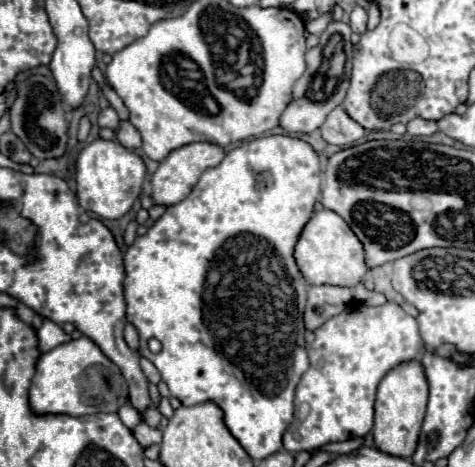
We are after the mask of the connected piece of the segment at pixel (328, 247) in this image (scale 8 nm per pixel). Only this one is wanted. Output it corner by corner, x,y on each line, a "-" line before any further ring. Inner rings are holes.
320,209
306,223
298,243
296,243
296,263
302,275
312,285
338,285
338,287
356,287
364,281
368,265
364,261
364,247
358,237
352,233
348,223
334,211

